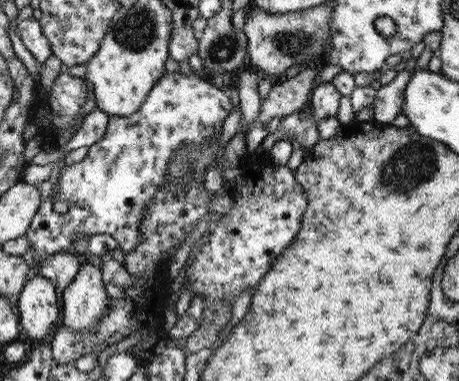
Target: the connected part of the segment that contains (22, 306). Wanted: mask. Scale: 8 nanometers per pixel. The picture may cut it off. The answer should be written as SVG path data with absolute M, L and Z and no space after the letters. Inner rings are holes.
M31 276L16 301L22 331L27 337L49 341L61 323L61 302L55 283L47 277Z

